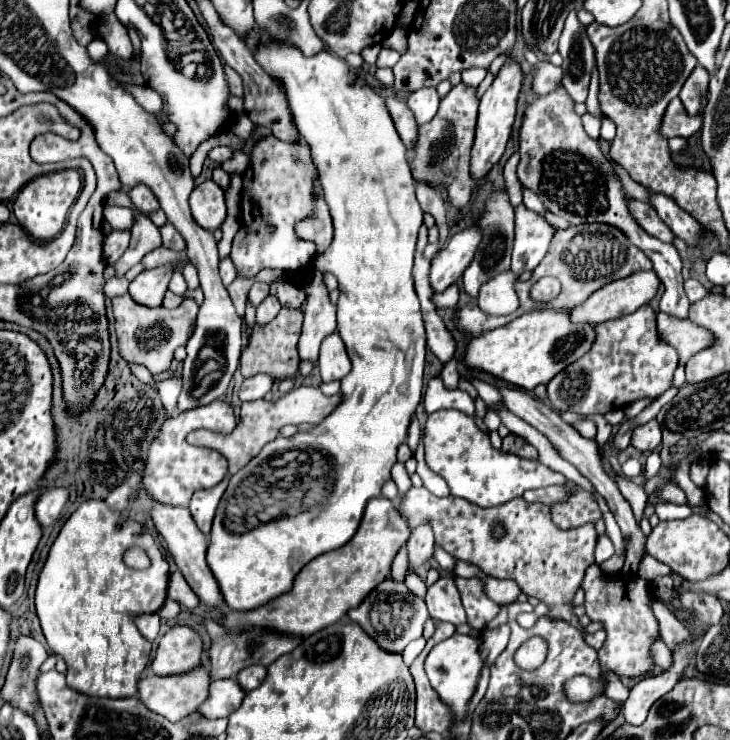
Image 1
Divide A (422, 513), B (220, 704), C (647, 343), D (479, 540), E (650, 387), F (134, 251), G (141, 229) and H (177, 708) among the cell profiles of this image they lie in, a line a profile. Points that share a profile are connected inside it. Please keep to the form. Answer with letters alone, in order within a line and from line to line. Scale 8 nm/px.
A D
B
C E
F G
H

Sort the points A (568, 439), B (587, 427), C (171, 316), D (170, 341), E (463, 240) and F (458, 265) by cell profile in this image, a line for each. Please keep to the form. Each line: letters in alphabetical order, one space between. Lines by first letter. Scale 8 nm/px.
A
B
C D
E F

